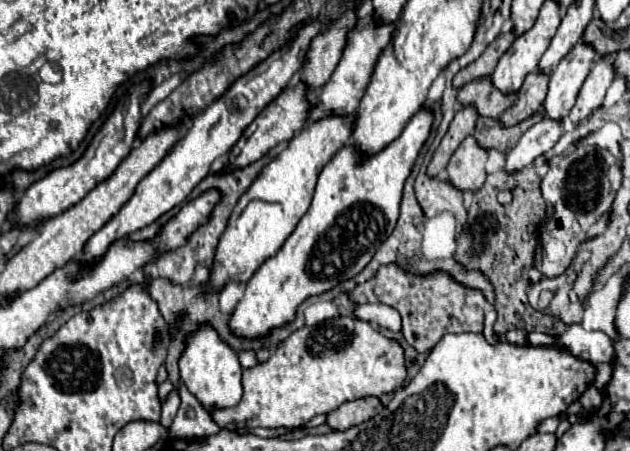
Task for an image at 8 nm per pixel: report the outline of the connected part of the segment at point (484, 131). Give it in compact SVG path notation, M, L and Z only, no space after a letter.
M540 108L532 118L516 124L516 126L502 126L500 120L496 118L486 118L486 116L480 116L478 122L476 122L476 130L474 130L474 138L478 138L478 142L482 146L486 146L488 150L492 148L498 148L500 152L506 152L510 148L516 146L516 142L520 140L520 136L534 124L538 122L540 118L544 116L544 110Z

